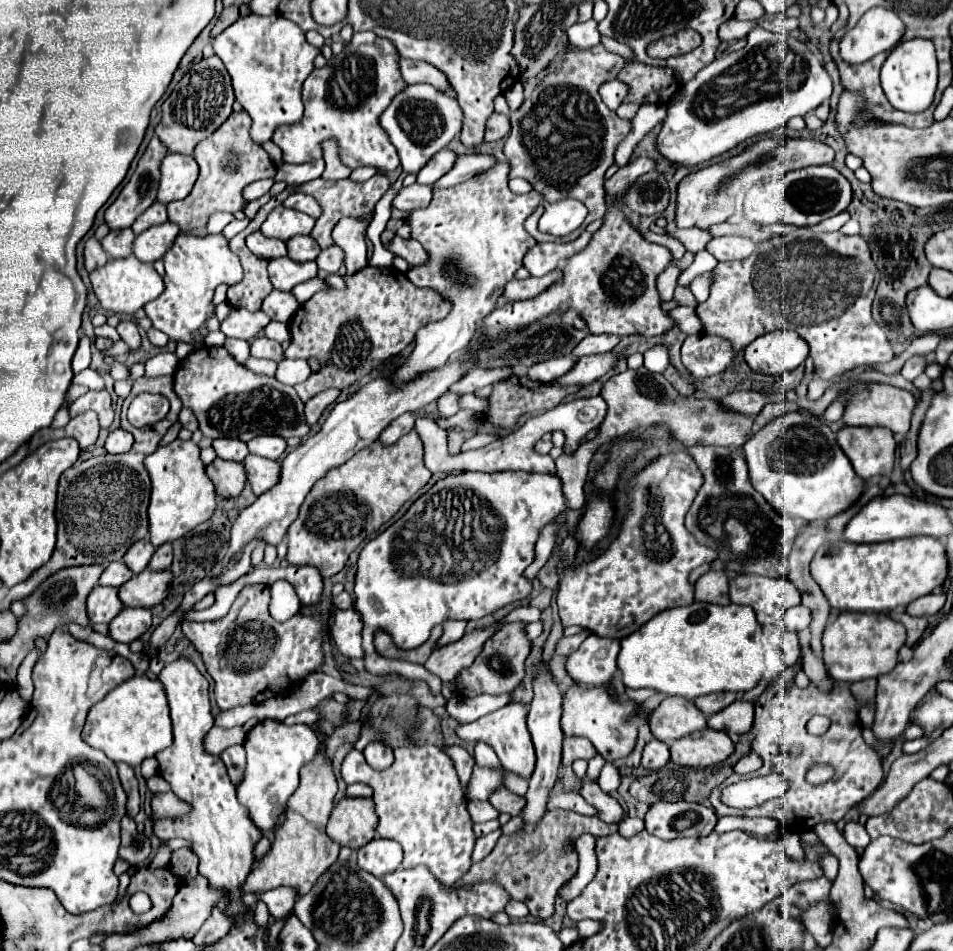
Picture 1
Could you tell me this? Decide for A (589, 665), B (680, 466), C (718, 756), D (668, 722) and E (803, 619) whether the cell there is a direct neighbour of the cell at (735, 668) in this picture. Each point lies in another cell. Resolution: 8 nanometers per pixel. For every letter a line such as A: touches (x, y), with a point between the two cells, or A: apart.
A: touches (618, 654)
B: touches (654, 616)
C: apart
D: touches (681, 696)
E: apart

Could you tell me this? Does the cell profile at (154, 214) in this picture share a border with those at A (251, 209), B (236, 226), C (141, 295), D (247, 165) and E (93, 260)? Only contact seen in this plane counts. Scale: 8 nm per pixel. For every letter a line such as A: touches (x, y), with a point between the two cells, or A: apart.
A: apart
B: apart
C: apart
D: touches (166, 212)
E: apart

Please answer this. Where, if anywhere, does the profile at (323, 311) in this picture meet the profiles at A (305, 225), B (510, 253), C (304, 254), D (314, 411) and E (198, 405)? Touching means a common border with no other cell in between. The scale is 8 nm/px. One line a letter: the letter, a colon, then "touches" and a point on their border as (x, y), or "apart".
A: apart
B: touches (439, 296)
C: apart
D: touches (322, 391)
E: touches (298, 395)

